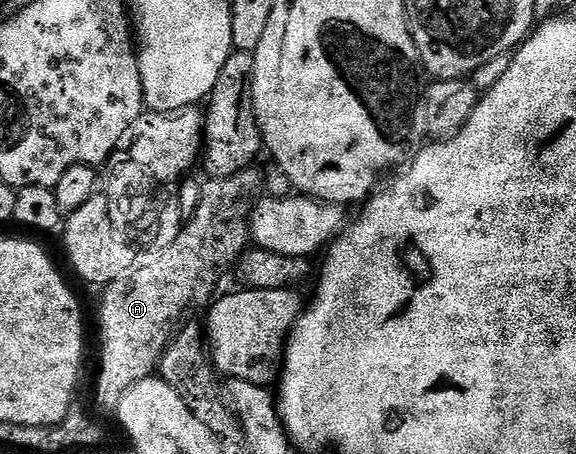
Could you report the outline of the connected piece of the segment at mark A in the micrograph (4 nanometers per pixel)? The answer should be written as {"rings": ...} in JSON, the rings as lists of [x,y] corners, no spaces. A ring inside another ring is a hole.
{"rings":[[[249,167],[228,177],[205,180],[201,184],[201,197],[194,215],[183,224],[172,245],[147,250],[131,267],[124,269],[124,273],[105,284],[102,308],[98,311],[98,331],[102,334],[102,348],[98,351],[98,399],[104,406],[117,408],[118,402],[124,393],[128,393],[128,389],[132,389],[132,385],[151,378],[157,372],[158,362],[179,322],[177,319],[189,307],[213,300],[219,290],[218,277],[229,266],[231,268],[249,248],[249,217],[253,211],[256,191],[262,187],[262,175],[255,169]]]}

